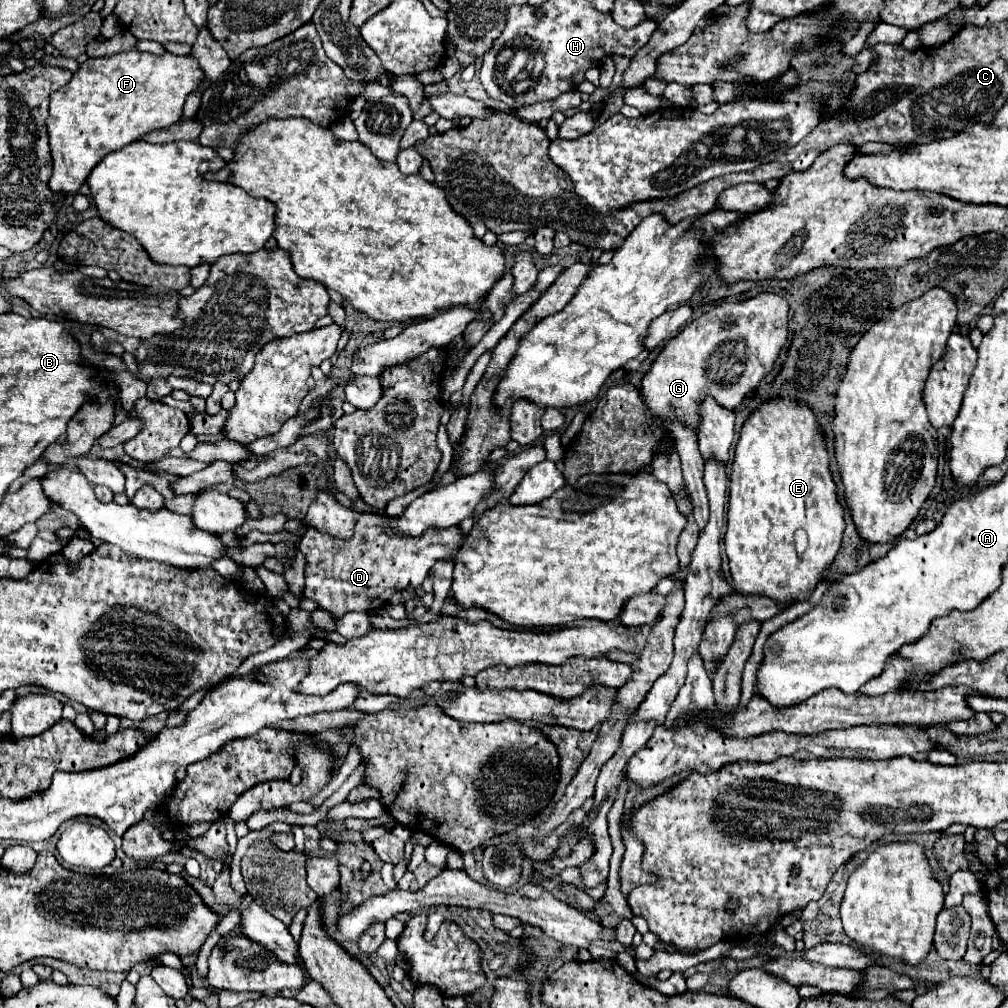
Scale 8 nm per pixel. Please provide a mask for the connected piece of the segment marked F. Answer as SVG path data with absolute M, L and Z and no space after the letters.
M128 50L102 58L88 58L84 64L80 64L70 82L50 96L50 116L46 120L46 126L50 134L50 150L54 162L52 178L48 182L52 192L60 192L60 196L66 196L72 190L78 190L86 182L86 176L92 172L92 168L108 152L128 146L142 134L176 124L182 118L186 96L196 92L202 80L204 74L192 56L174 56L170 52L156 56L150 52Z

